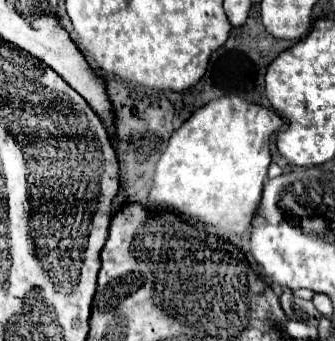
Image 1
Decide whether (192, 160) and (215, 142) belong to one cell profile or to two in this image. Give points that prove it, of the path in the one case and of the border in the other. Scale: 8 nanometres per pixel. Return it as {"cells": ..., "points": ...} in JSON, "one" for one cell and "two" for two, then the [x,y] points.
{"cells":"one","points":[[203,161]]}

